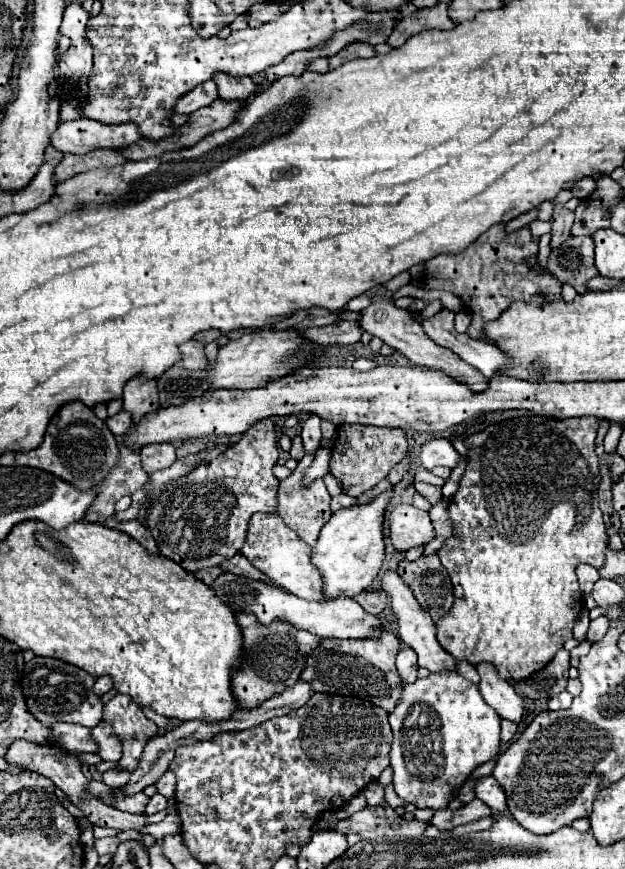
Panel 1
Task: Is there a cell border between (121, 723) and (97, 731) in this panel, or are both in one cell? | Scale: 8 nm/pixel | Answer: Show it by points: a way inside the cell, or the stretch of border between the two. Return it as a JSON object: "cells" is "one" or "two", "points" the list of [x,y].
{"cells":"two","points":[[101,721],[106,722],[106,724],[109,724],[112,727],[114,734],[119,738],[119,743],[122,747],[122,755],[120,760],[116,762]]}

